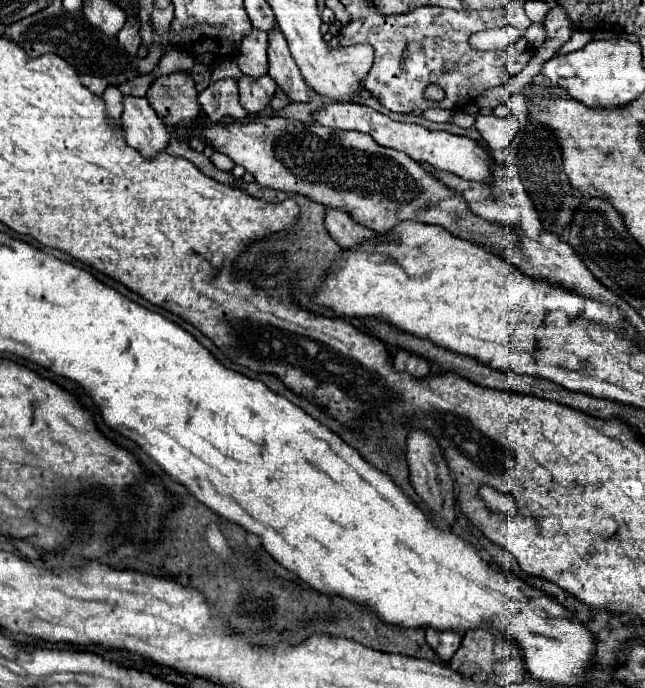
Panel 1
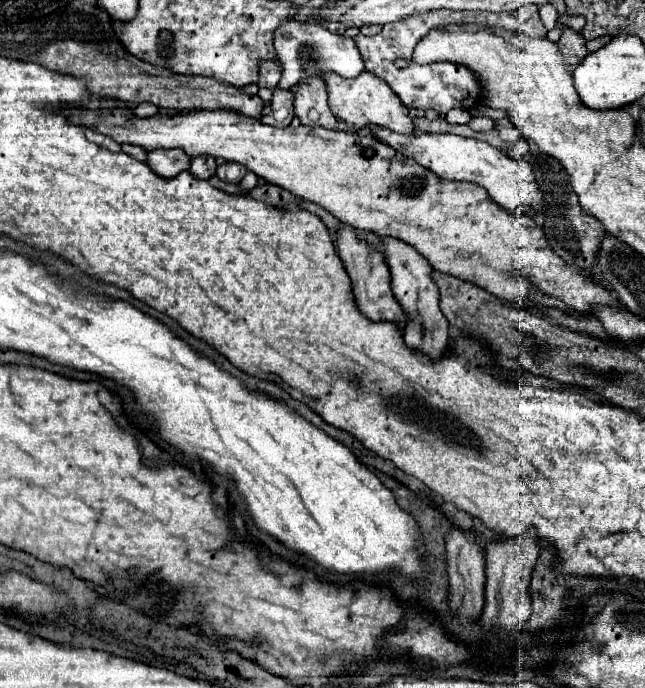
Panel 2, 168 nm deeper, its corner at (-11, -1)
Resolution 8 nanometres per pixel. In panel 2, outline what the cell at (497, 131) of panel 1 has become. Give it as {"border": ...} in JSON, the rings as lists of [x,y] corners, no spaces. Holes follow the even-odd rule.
{"border":[[[520,136],[516,142],[510,144],[510,156],[512,158],[527,158],[530,155],[528,142]]]}

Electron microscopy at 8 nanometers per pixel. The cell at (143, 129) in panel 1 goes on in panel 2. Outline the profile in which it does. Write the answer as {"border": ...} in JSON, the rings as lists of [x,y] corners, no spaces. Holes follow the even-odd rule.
{"border":[[[158,148],[158,150],[150,150],[146,152],[148,154],[148,166],[164,176],[164,178],[172,178],[176,174],[180,174],[182,170],[188,170],[190,168],[190,158],[180,150],[166,150],[166,148]]]}

